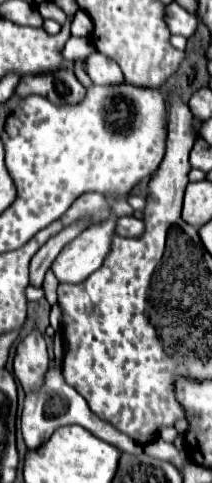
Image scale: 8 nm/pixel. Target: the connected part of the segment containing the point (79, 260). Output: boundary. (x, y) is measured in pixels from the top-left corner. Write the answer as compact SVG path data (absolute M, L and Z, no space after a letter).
M115 219L91 225L69 241L59 257L51 263L51 271L61 283L81 283L93 271L103 265L103 257L109 251L111 237L115 233Z

